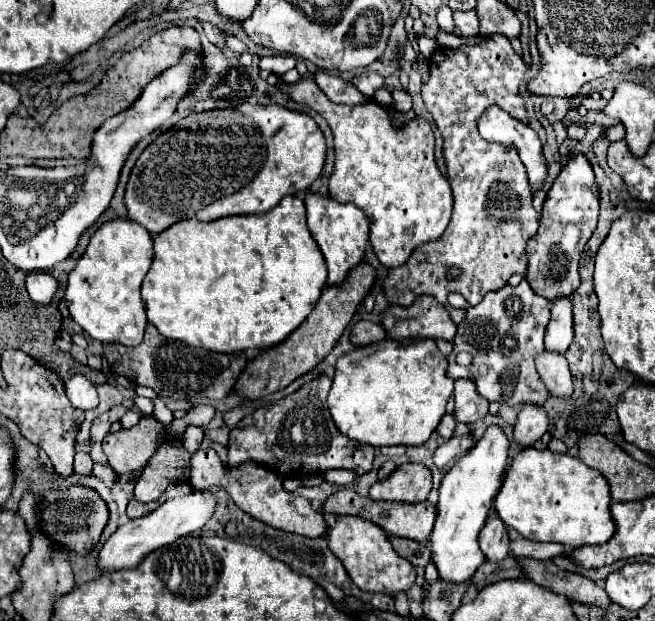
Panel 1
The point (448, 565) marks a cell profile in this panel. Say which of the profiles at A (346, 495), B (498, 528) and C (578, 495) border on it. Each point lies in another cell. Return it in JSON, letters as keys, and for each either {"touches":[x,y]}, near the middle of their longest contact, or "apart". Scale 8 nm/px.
{"A":{"touches":[433,525]},"B":{"touches":[478,540]},"C":{"touches":[498,492]}}

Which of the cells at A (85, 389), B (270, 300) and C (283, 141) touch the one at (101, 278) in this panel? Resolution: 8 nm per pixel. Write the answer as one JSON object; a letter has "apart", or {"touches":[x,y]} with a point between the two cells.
{"A":"apart","B":{"touches":[142,281]},"C":{"touches":[141,225]}}

